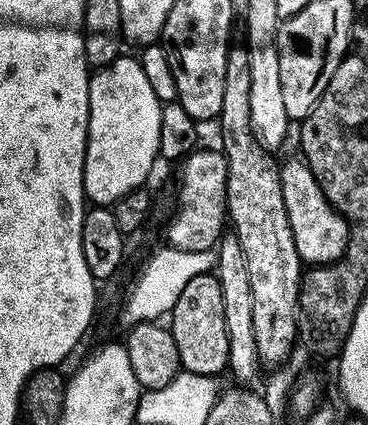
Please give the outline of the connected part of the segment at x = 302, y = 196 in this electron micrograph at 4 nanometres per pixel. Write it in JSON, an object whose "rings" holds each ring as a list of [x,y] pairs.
{"rings":[[[300,157],[285,163],[280,169],[283,183],[285,206],[288,209],[288,220],[295,235],[296,250],[300,259],[310,267],[336,265],[347,256],[351,248],[350,222],[335,209],[332,202],[324,195],[320,183],[312,174],[310,166]]]}

